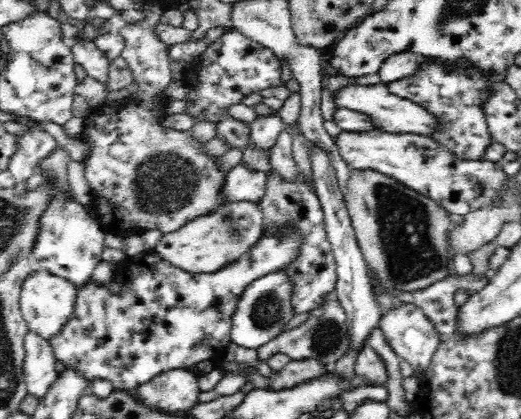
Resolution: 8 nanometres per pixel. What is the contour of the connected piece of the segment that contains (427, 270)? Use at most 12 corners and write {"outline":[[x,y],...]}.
{"outline":[[352,170],[344,203],[378,293],[451,274],[449,211]]}

